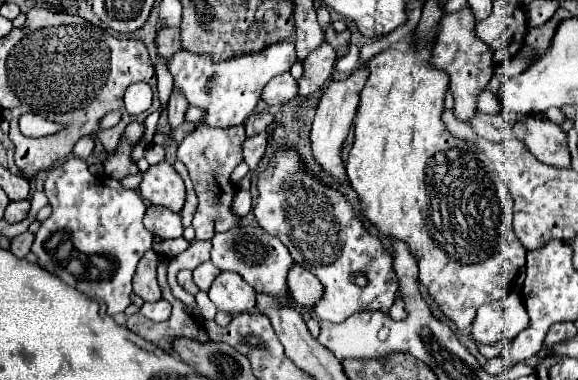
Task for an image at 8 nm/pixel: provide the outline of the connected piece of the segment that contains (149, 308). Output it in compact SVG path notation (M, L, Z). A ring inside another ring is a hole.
M159 299L155 303L143 303L139 313L151 321L165 321L171 315L171 305L165 299Z

